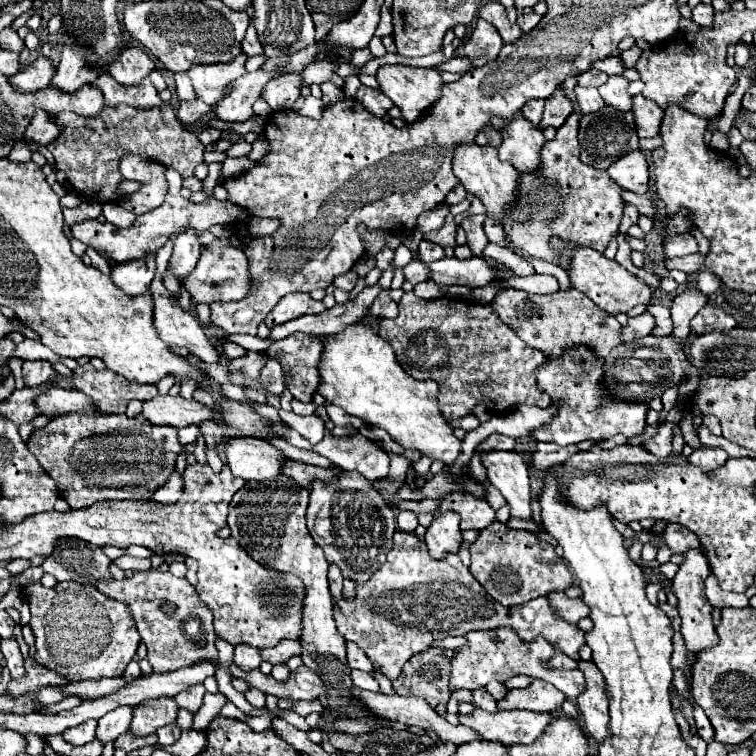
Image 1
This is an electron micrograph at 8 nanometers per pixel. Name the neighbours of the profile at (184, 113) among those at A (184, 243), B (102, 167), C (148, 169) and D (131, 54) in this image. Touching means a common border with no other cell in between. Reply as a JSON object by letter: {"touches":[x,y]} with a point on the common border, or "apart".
{"A":"apart","B":{"touches":[180,121]},"C":"apart","D":"apart"}

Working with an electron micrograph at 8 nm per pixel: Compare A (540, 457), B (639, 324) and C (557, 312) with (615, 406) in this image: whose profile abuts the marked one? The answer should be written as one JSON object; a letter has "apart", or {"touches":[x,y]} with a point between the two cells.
{"A":{"touches":[556,443]},"B":"apart","C":{"touches":[577,347]}}

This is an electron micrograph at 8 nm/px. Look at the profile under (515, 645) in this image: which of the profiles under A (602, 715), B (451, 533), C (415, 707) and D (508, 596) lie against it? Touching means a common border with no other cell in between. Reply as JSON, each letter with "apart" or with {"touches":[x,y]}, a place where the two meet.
{"A":{"touches":[584,682]},"B":"apart","C":"apart","D":"apart"}

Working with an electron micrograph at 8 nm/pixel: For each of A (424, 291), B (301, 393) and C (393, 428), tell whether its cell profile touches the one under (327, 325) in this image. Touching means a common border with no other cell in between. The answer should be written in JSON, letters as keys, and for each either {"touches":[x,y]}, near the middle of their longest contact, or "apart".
{"A":"apart","B":{"touches":[302,332]},"C":{"touches":[342,330]}}

